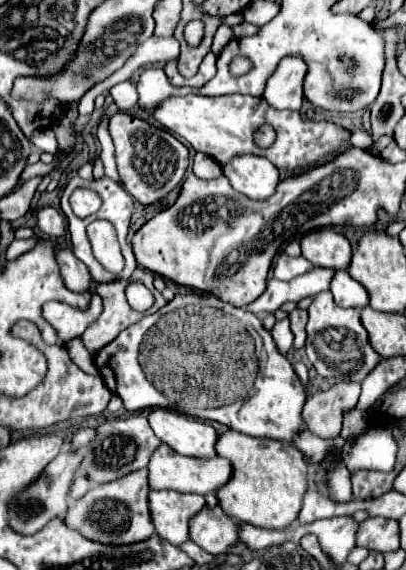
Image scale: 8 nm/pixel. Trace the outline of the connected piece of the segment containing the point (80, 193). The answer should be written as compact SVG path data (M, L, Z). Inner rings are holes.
M76 190L70 198L70 204L72 204L72 210L76 216L86 218L86 216L94 214L102 202L100 202L98 194L92 190Z

